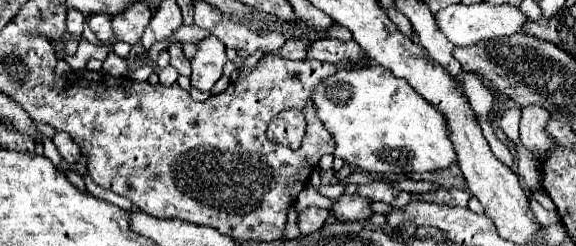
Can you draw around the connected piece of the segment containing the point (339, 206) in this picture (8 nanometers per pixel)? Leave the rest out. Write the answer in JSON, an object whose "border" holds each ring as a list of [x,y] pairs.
{"border":[[[343,194],[335,206],[333,206],[333,214],[337,216],[339,222],[361,222],[371,218],[375,212],[371,210],[371,202],[369,198],[361,198],[359,194]]]}

